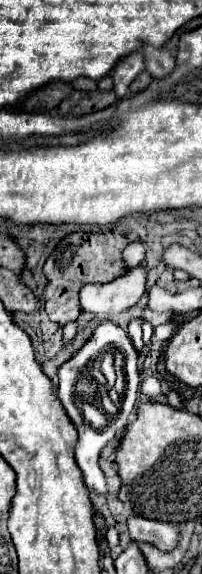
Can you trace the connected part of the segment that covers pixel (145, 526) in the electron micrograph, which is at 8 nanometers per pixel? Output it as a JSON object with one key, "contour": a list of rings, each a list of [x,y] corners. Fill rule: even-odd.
{"contour":[[[128,517],[126,521],[130,537],[136,541],[148,541],[154,543],[156,547],[160,547],[162,551],[168,551],[172,547],[176,547],[178,543],[178,529],[172,523],[162,523],[162,521],[150,521],[144,517]]]}

